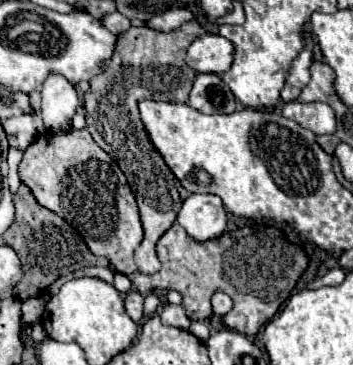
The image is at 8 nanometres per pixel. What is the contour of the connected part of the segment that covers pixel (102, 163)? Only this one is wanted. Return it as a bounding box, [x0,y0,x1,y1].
[19,128,143,276]

